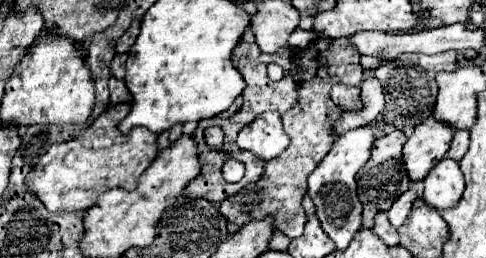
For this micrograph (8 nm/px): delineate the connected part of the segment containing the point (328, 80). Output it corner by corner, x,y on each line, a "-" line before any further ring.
345,40
325,42
325,48
319,54
319,68
313,68
313,46
299,52
297,64
301,66
293,68
291,72
295,80
301,80
299,98
297,98
297,104
289,112
281,114
283,130
289,134
291,144
287,146
285,152
281,152
281,156
267,162
265,174
259,182
245,186
241,194
229,196
219,206
219,212
231,224
239,224
239,226
251,220
263,220
271,216
275,230
291,238
297,238
305,226
305,210
301,206
301,200
307,192
307,176
319,164
319,160
325,158
325,154
335,142
335,136
331,134
331,126
341,116
341,108
333,104
333,100
329,98
329,90
333,84
357,86
363,82
363,68
359,66
359,52
351,46
345,46

